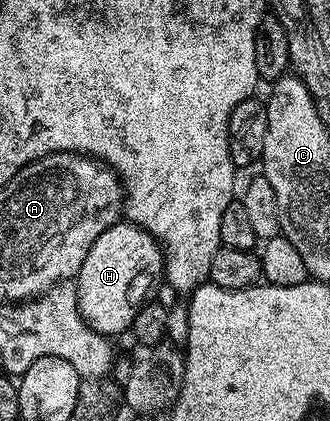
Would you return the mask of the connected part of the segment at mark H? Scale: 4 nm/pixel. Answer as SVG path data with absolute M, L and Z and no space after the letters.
M113 223L104 229L104 233L100 233L100 237L96 237L96 245L88 249L88 257L84 257L84 265L80 265L76 276L78 308L86 324L105 337L113 337L121 331L129 332L136 313L140 313L163 279L162 243L136 223Z

